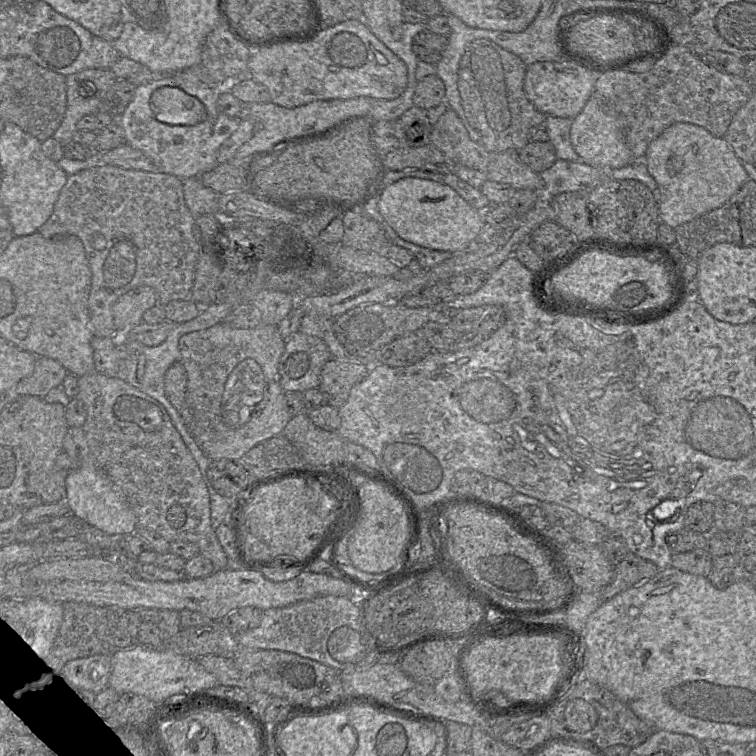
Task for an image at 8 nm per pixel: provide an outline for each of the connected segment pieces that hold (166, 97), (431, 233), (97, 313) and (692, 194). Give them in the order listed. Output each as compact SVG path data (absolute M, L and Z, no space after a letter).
M176 86L155 90L150 108L159 122L168 125L195 125L206 119L203 103Z
M413 177L402 178L381 190L378 209L384 221L402 240L436 251L458 253L464 250L485 225L484 211L471 207L451 187Z
M96 165L67 177L51 216L38 232L45 238L73 235L80 239L91 270L88 309L92 333L94 337L113 337L116 326L112 305L128 291L139 286L151 287L160 305L190 298L198 260L194 223L195 219L185 204L182 179L163 172Z
M685 122L667 127L648 146L642 160L658 185L658 206L661 223L675 229L725 204L749 179L743 162L723 137L712 135L705 128Z

